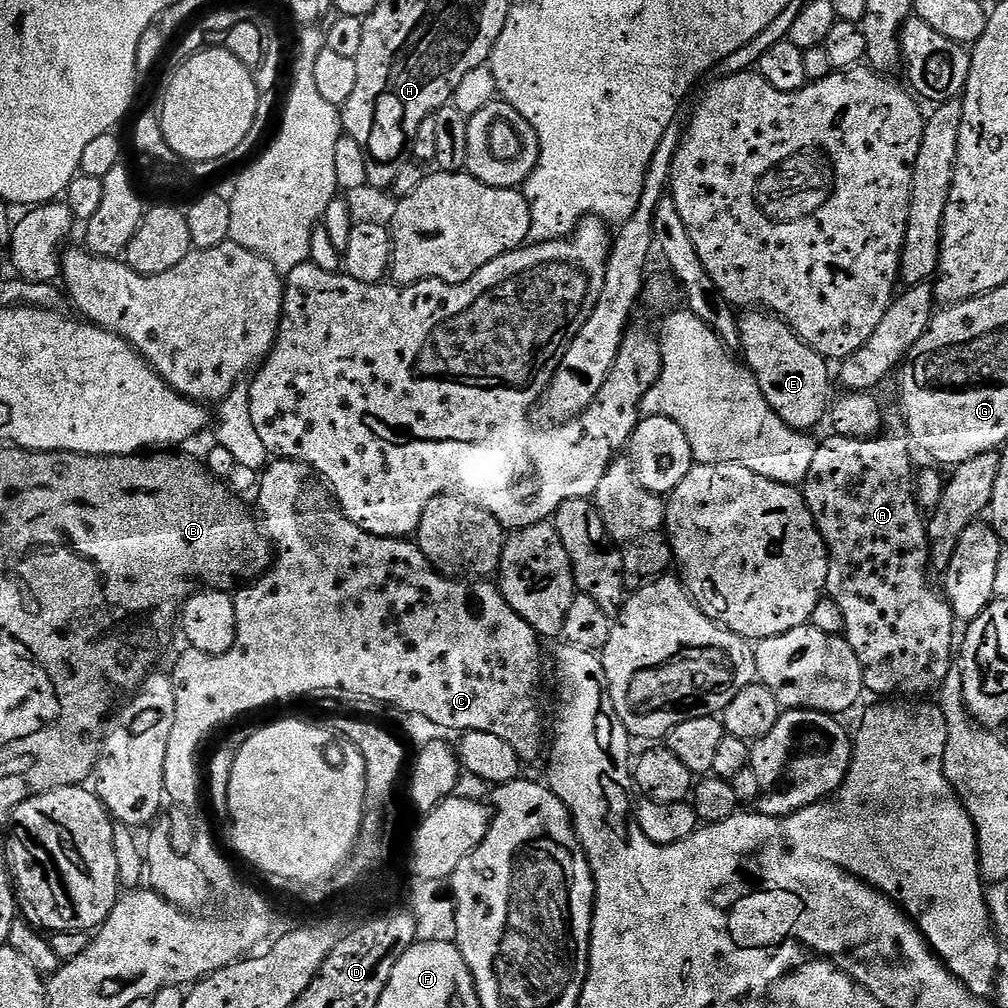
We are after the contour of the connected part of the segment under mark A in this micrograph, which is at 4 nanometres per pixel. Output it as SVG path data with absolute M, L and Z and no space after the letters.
M899 426L893 432L885 431L866 440L858 438L846 438L835 434L829 435L829 440L819 441L814 462L810 466L810 474L806 474L802 485L804 501L808 503L810 514L818 526L818 530L824 539L824 545L828 547L828 587L827 595L838 602L842 609L842 615L846 618L843 637L848 645L858 654L858 666L862 666L862 678L864 687L869 693L873 692L876 698L924 698L927 692L935 693L940 688L947 672L954 667L954 644L952 648L952 635L956 632L958 621L947 599L939 587L936 588L928 581L930 573L930 561L928 558L928 530L921 505L914 491L914 480L912 476L912 452L913 445L907 427Z

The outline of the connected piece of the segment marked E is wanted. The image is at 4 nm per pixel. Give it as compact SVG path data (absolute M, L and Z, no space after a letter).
M748 310L739 317L740 347L743 363L756 375L758 386L772 409L791 428L812 430L830 412L828 396L829 361L814 351L795 330L767 310Z

